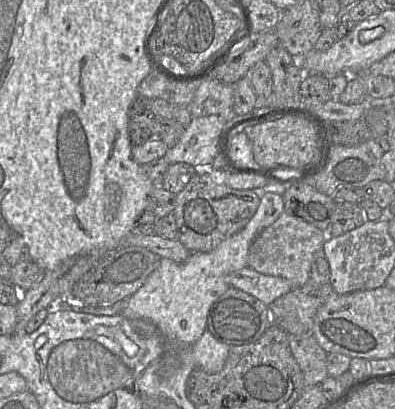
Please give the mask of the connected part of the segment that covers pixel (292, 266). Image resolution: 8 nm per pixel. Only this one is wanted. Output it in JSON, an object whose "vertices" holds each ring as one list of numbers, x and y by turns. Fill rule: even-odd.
{"vertices":[[283,212,253,240,248,252,248,266,261,274,287,279,292,282,293,288,301,287,309,281,313,257,322,250,326,239,326,232]]}

